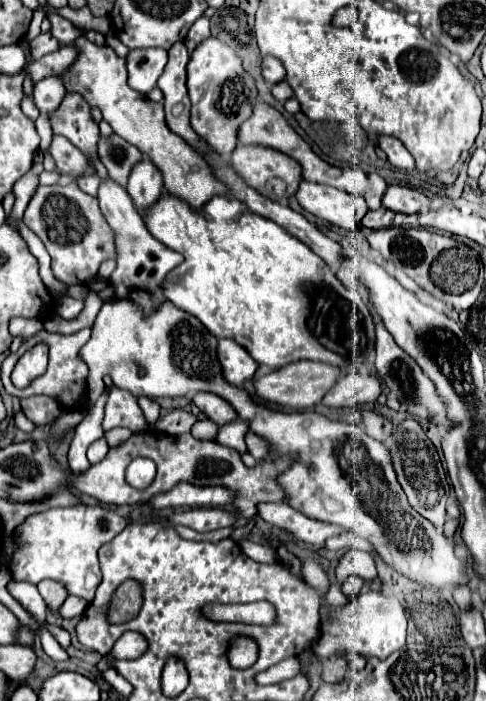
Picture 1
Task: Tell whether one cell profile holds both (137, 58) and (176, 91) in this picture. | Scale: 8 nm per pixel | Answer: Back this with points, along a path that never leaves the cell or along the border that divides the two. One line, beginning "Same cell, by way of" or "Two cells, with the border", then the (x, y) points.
Two cells, with the border (157, 86), (158, 79), (162, 76), (162, 73), (164, 72), (164, 67), (166, 67), (166, 63), (168, 63), (168, 50)

